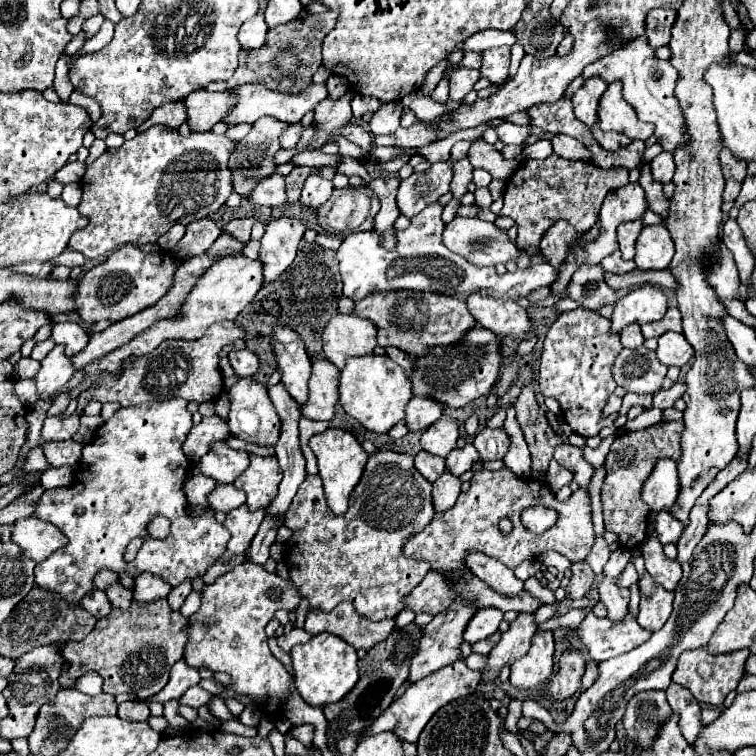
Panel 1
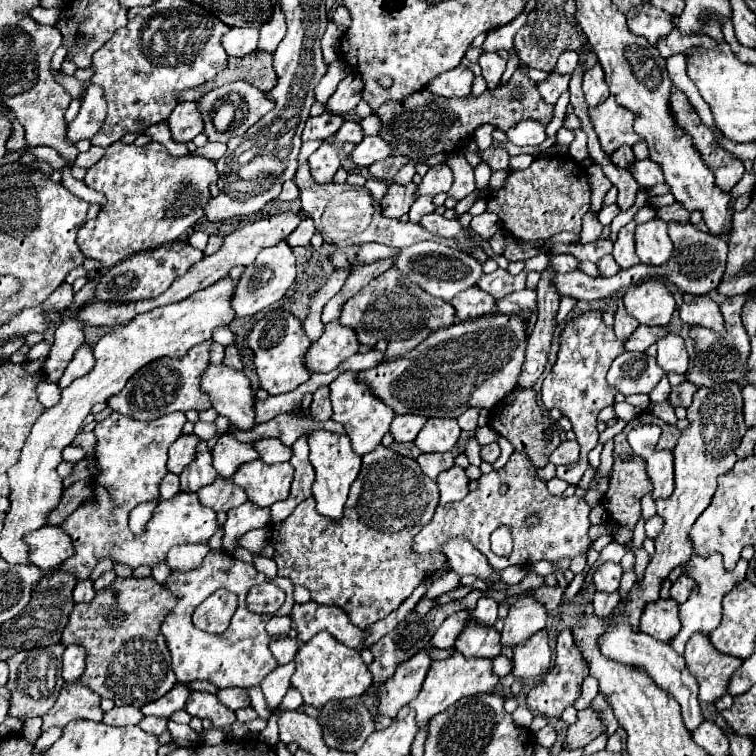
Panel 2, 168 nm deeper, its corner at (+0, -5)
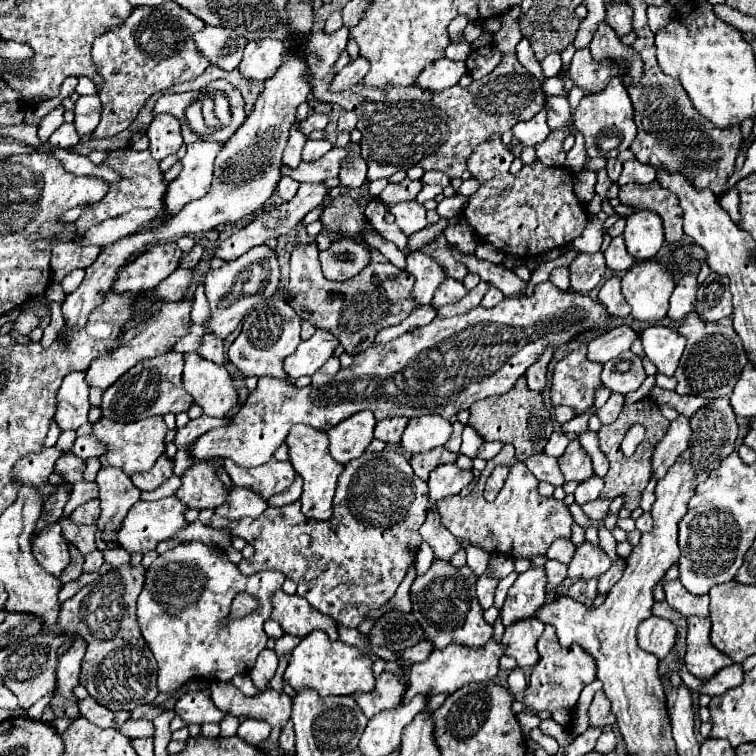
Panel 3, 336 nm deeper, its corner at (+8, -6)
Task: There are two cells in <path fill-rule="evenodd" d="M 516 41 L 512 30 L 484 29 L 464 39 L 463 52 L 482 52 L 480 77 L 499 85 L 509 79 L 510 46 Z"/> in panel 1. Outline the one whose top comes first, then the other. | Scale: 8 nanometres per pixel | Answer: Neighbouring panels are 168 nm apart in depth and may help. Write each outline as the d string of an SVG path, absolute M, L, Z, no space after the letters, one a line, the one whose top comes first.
M484 29L479 31L471 37L464 39L463 52L466 51L477 51L483 52L489 48L497 48L502 46L512 46L516 41L516 38L512 30L499 31L499 29Z
M510 46L489 48L482 52L480 77L485 77L491 84L499 85L509 79Z

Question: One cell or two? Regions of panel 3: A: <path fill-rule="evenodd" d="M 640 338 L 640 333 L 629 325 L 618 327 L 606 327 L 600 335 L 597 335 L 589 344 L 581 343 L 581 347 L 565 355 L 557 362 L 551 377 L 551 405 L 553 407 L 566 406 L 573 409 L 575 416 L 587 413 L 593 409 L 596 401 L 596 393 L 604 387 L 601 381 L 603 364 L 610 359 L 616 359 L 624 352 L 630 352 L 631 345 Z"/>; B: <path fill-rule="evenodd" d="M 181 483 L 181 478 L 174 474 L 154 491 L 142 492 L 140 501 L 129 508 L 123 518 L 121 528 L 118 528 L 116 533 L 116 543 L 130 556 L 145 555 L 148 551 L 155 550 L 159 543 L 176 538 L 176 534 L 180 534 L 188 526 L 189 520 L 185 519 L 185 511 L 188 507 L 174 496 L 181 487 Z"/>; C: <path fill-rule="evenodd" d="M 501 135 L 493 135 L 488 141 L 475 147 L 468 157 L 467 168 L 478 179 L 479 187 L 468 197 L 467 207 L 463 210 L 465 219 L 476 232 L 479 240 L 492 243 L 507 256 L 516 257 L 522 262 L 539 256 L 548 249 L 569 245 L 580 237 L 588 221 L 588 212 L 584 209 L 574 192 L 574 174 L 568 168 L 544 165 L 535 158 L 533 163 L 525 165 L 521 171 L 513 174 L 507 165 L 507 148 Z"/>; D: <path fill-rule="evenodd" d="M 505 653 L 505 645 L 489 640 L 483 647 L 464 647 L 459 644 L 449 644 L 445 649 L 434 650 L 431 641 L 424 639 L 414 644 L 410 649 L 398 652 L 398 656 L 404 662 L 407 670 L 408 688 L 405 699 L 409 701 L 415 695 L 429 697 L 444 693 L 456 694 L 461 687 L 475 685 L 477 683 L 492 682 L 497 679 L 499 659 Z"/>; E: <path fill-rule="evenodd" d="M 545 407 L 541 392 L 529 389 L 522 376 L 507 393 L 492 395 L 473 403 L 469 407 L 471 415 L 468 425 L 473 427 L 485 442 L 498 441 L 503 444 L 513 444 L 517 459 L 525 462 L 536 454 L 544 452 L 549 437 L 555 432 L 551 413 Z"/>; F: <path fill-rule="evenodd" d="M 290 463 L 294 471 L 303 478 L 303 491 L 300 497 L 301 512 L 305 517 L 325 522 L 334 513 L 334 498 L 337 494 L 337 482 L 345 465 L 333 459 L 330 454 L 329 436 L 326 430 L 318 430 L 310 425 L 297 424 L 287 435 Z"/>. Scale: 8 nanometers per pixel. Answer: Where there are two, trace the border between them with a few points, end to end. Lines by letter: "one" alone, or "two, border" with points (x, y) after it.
A: two, border (588, 344), (586, 356), (590, 360), (602, 364)
B: two, border (173, 496), (167, 496), (158, 500), (142, 499), (140, 501)
C: one
D: two, border (433, 649), (427, 657), (415, 661), (406, 667)
E: one
F: one

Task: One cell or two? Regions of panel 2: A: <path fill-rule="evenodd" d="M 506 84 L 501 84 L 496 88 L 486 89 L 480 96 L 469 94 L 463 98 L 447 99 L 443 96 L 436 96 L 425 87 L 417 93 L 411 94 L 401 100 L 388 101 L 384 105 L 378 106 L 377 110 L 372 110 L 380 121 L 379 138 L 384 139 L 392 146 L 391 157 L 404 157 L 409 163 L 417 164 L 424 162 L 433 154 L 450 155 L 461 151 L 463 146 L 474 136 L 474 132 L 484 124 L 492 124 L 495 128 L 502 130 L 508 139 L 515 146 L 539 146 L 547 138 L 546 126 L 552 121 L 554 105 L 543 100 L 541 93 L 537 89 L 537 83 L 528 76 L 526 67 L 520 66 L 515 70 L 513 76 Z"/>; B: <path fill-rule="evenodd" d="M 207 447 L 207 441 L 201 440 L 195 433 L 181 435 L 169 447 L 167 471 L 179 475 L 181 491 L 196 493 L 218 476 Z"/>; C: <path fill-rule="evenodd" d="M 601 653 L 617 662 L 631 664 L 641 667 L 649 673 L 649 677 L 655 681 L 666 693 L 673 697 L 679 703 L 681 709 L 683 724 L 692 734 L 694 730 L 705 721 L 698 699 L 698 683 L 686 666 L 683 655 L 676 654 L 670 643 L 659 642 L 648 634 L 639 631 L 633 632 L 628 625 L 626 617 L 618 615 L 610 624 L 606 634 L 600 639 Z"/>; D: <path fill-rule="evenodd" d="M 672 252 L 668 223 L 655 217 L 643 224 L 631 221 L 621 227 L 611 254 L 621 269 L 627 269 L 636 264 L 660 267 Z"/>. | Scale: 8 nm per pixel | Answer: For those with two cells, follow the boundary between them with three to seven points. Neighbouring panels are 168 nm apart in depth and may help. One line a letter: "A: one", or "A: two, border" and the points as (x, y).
A: two, border (545, 126), (536, 120), (521, 120), (512, 125), (506, 132)
B: two, border (199, 438), (195, 446), (195, 456), (180, 474)
C: one
D: two, border (636, 225), (633, 237), (634, 252), (640, 263)

